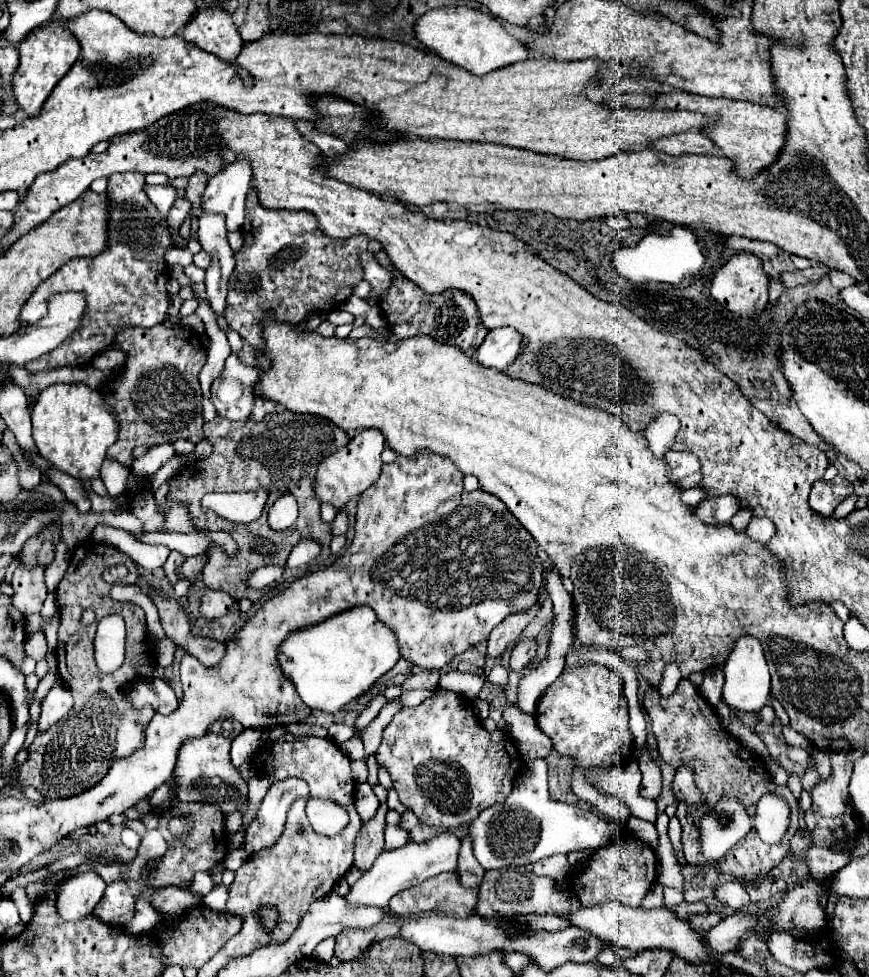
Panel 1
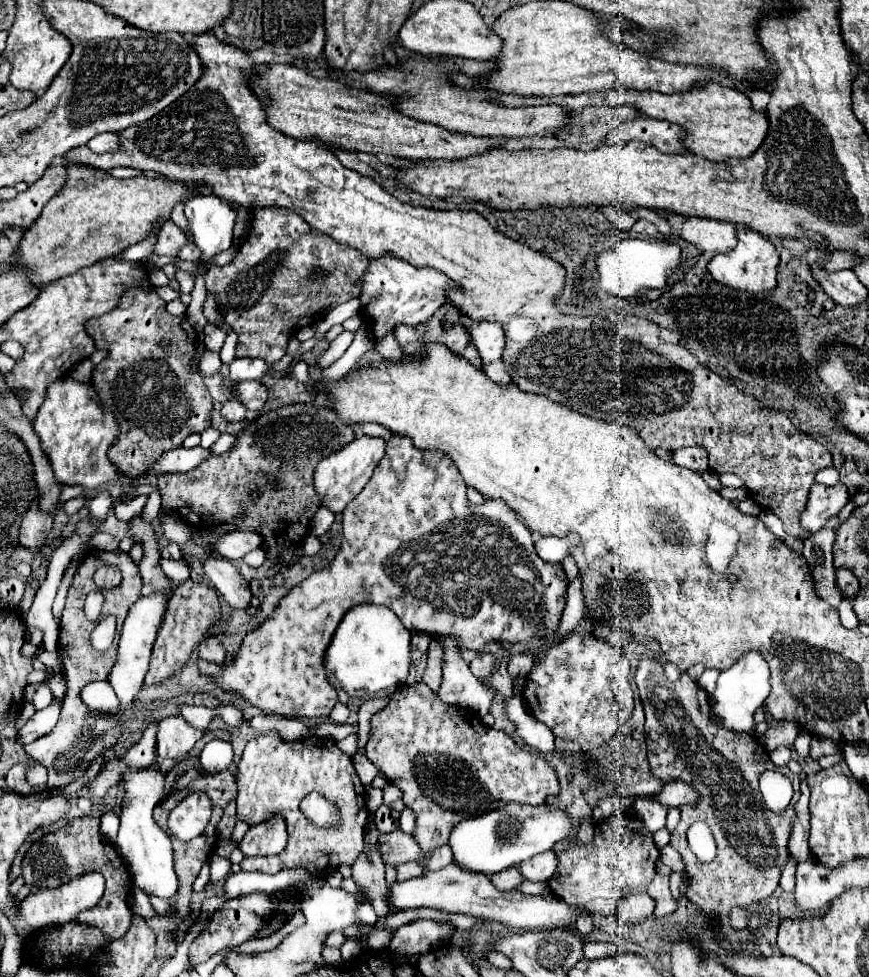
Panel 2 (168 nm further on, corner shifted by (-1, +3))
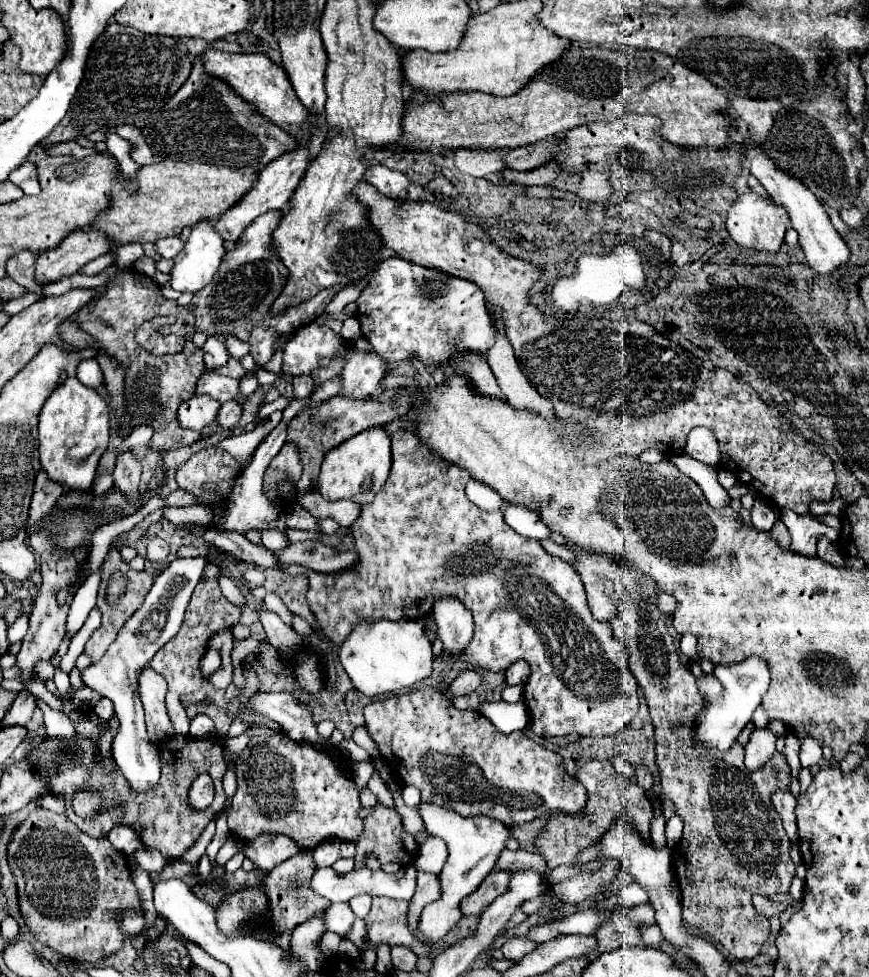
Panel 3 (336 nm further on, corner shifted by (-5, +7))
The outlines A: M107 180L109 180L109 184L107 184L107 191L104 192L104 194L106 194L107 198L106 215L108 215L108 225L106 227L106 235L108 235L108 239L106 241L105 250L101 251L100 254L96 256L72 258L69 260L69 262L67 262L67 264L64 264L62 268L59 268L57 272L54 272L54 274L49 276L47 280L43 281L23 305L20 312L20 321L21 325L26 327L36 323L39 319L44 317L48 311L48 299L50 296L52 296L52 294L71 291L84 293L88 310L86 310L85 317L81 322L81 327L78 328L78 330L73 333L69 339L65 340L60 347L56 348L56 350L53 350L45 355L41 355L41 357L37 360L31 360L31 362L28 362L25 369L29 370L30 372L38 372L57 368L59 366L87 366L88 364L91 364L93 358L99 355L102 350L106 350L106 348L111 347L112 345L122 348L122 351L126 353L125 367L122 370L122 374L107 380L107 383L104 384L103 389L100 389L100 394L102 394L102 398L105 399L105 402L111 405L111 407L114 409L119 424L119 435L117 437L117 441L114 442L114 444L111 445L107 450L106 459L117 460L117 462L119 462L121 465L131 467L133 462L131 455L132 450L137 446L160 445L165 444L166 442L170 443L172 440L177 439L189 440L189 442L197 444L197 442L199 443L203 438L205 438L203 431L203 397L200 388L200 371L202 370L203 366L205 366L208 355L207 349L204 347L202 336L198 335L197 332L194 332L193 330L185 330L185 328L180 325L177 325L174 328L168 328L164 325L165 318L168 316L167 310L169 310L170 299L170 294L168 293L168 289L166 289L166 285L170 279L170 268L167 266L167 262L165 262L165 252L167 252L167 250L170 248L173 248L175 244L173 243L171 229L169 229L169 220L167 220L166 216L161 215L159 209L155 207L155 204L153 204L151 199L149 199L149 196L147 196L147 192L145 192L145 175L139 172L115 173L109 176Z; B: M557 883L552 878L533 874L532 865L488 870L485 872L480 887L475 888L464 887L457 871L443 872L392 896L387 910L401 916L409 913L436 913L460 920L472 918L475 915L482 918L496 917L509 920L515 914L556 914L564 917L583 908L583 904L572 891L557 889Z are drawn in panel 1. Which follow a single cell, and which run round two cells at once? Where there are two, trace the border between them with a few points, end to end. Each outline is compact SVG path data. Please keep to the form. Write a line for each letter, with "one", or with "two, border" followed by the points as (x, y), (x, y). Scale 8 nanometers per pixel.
A: two, border (163, 323), (161, 322), (152, 327), (123, 327), (116, 334), (116, 344)
B: two, border (479, 887), (478, 902), (475, 907), (477, 914)

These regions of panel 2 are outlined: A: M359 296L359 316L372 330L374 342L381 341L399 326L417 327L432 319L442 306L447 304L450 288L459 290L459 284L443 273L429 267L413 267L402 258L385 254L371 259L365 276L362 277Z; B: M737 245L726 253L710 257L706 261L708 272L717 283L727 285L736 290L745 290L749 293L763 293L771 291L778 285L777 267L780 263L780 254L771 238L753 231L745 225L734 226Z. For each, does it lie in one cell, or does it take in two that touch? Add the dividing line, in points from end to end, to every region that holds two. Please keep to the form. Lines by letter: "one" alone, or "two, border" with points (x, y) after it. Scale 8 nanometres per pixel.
A: one
B: one

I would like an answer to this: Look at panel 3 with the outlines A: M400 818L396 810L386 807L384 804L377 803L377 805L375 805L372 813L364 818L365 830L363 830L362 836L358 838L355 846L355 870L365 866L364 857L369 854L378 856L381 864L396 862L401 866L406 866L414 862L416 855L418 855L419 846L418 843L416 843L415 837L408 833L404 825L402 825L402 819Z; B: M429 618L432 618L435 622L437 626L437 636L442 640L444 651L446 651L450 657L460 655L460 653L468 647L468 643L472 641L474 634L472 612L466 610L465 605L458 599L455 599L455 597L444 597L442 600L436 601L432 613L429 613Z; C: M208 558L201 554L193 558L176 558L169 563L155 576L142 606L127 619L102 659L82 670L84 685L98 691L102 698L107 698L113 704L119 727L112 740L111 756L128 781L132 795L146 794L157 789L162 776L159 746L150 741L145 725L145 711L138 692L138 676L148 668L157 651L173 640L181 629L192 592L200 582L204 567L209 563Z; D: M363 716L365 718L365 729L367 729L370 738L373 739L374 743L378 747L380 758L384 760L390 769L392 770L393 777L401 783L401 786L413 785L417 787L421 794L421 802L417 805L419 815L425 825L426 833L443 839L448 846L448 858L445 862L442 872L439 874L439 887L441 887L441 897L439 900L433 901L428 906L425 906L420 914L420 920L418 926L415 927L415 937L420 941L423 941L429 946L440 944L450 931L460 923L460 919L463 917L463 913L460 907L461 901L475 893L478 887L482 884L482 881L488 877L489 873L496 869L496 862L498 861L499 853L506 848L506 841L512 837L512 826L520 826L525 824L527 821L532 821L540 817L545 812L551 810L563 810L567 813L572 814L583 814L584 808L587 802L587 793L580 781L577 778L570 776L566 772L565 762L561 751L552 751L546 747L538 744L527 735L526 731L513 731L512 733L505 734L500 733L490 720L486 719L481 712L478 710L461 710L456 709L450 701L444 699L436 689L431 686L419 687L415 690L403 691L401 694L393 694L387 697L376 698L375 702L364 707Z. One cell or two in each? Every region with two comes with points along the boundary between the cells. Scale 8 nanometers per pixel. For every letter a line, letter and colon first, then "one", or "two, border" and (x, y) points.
A: one
B: one
C: one
D: two, border (421, 802), (425, 801), (450, 808), (466, 817), (477, 815), (491, 816), (511, 826)

